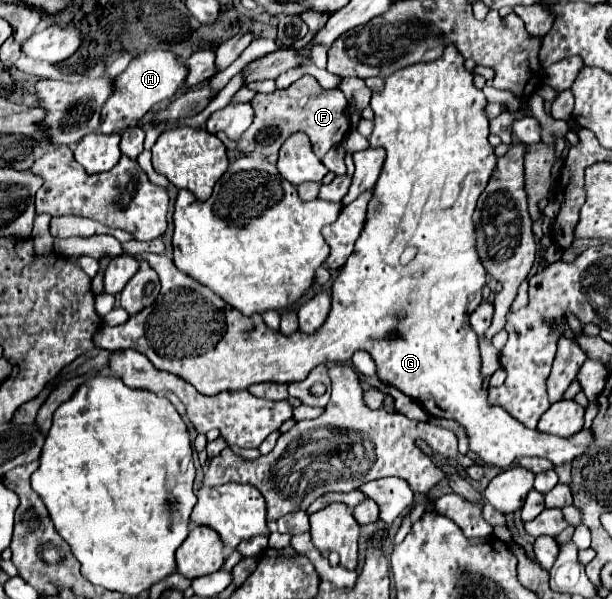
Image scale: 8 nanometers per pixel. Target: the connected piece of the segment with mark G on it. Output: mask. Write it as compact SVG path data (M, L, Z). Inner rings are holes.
M449 45L445 49L445 53L439 57L439 61L433 61L433 63L417 63L417 65L409 65L397 73L393 73L391 77L385 79L385 89L383 93L373 93L371 97L371 109L375 111L375 129L369 137L369 145L371 147L383 147L387 151L387 159L385 159L385 165L381 169L381 175L373 187L373 197L367 205L367 219L365 219L365 227L355 243L355 251L353 255L347 259L347 263L343 265L339 277L335 279L335 285L333 285L333 305L331 305L331 311L329 311L329 317L327 321L311 335L303 335L299 331L295 331L293 335L285 337L281 335L279 331L271 331L261 317L245 317L243 313L239 313L237 309L233 309L231 305L227 305L225 301L221 301L221 297L217 297L213 291L209 291L207 287L203 287L201 283L197 283L195 279L191 279L189 275L181 273L173 261L165 255L157 255L157 253L143 253L143 255L137 255L139 261L147 261L151 269L155 269L159 273L159 279L161 279L161 297L157 299L157 309L153 309L151 315L133 315L131 317L131 325L119 325L119 327L101 327L97 331L97 347L101 349L135 349L143 355L149 357L149 361L159 367L159 369L165 369L169 373L175 373L179 377L183 377L185 381L189 381L199 393L203 395L217 395L221 391L229 391L229 389L247 389L251 387L253 383L263 383L263 381L277 381L277 383L293 383L293 381L303 381L311 369L315 369L317 365L321 363L345 363L353 357L355 351L359 349L365 349L377 363L377 377L383 381L383 383L389 383L393 387L397 387L399 391L403 391L405 395L413 397L415 401L419 401L425 411L431 415L431 417L445 417L445 419L455 419L459 421L467 435L469 435L469 449L473 453L477 453L487 465L495 465L495 467L501 467L501 469L507 469L511 467L519 457L543 457L543 459L549 459L553 465L567 465L567 463L573 463L579 455L585 453L585 449L595 441L595 433L593 429L581 429L579 433L575 433L573 437L557 437L557 435L549 435L549 433L541 433L537 429L527 429L525 425L521 425L517 419L513 419L505 409L501 407L491 407L487 405L487 391L483 389L483 377L479 375L479 337L475 335L475 331L469 327L469 313L483 301L481 297L481 289L485 285L485 269L479 261L479 255L475 251L475 239L473 239L473 209L477 205L477 197L481 195L481 191L485 189L493 169L495 169L495 163L497 163L497 157L493 155L493 147L491 143L487 141L487 135L489 135L489 121L483 113L483 107L487 105L485 101L485 95L481 89L475 89L473 85L473 75L471 71L465 71L463 67L463 57L457 53L457 49L453 45Z

